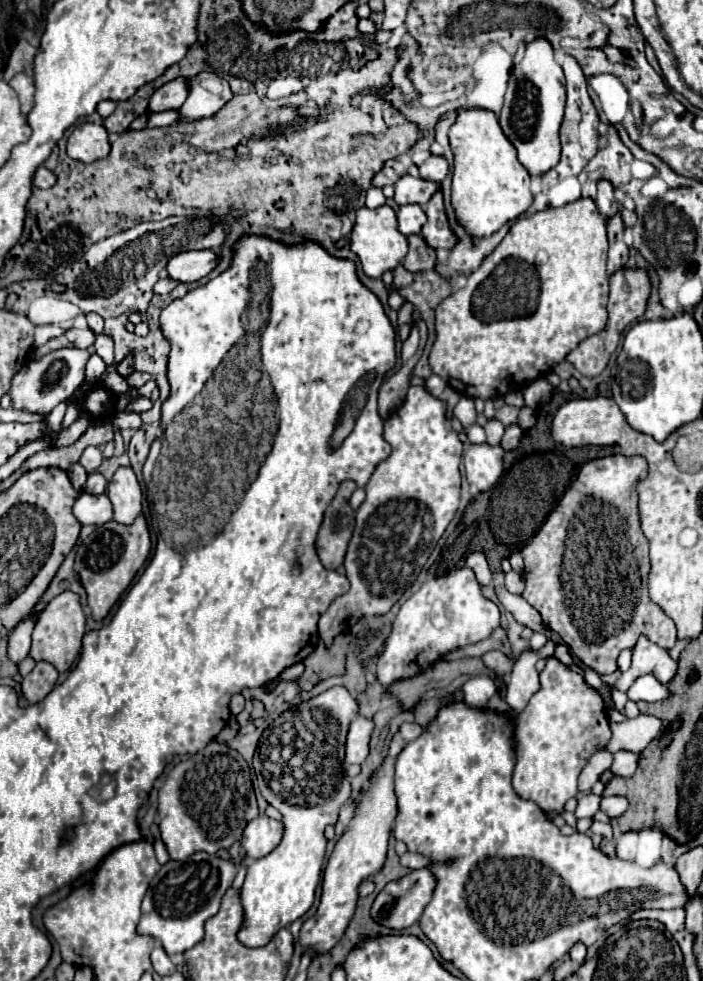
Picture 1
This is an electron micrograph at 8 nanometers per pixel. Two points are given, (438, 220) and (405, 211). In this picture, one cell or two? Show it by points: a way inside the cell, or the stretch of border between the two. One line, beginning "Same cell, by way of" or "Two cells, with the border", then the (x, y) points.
Two cells, with the border (420, 234), (422, 227), (426, 224), (427, 221), (427, 215), (424, 207)

